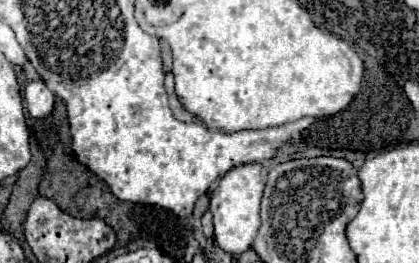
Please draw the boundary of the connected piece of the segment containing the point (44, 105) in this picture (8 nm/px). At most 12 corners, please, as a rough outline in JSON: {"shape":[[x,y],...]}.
{"shape":[[42,80],[24,90],[32,118],[44,118],[54,108],[54,94]]}

